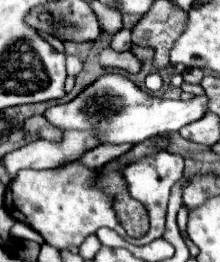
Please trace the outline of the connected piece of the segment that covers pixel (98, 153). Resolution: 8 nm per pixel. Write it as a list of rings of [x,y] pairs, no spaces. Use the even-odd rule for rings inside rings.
[[[102,144],[102,146],[96,146],[88,152],[84,152],[80,158],[76,158],[74,162],[78,164],[84,164],[88,168],[100,168],[102,164],[106,164],[108,160],[116,158],[118,154],[124,154],[128,152],[132,146],[130,144],[120,144],[120,146],[112,146],[112,144]]]

